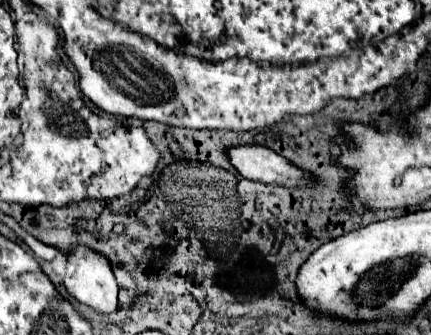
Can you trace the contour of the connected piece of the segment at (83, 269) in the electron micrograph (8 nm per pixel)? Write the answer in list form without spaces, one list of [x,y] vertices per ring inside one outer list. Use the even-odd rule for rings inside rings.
[[[78,245],[73,249],[71,265],[73,273],[64,279],[66,291],[102,315],[114,313],[118,307],[118,283],[108,259]]]

